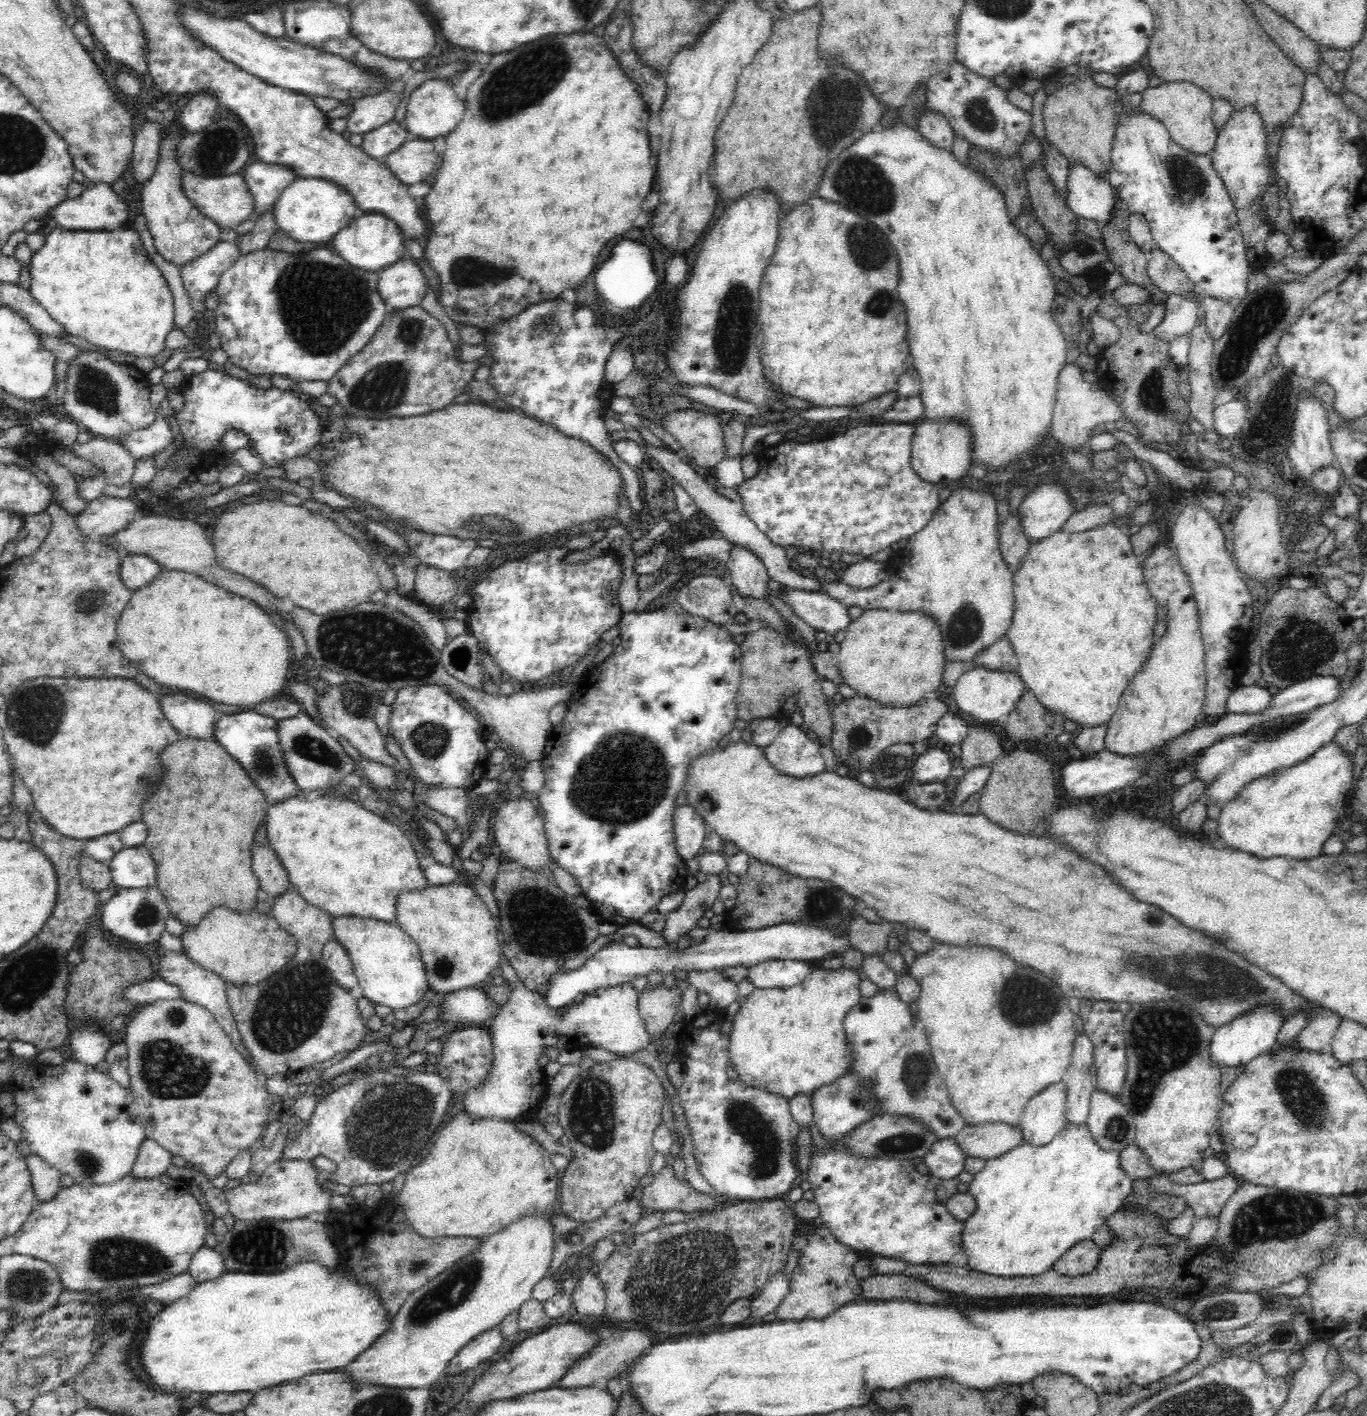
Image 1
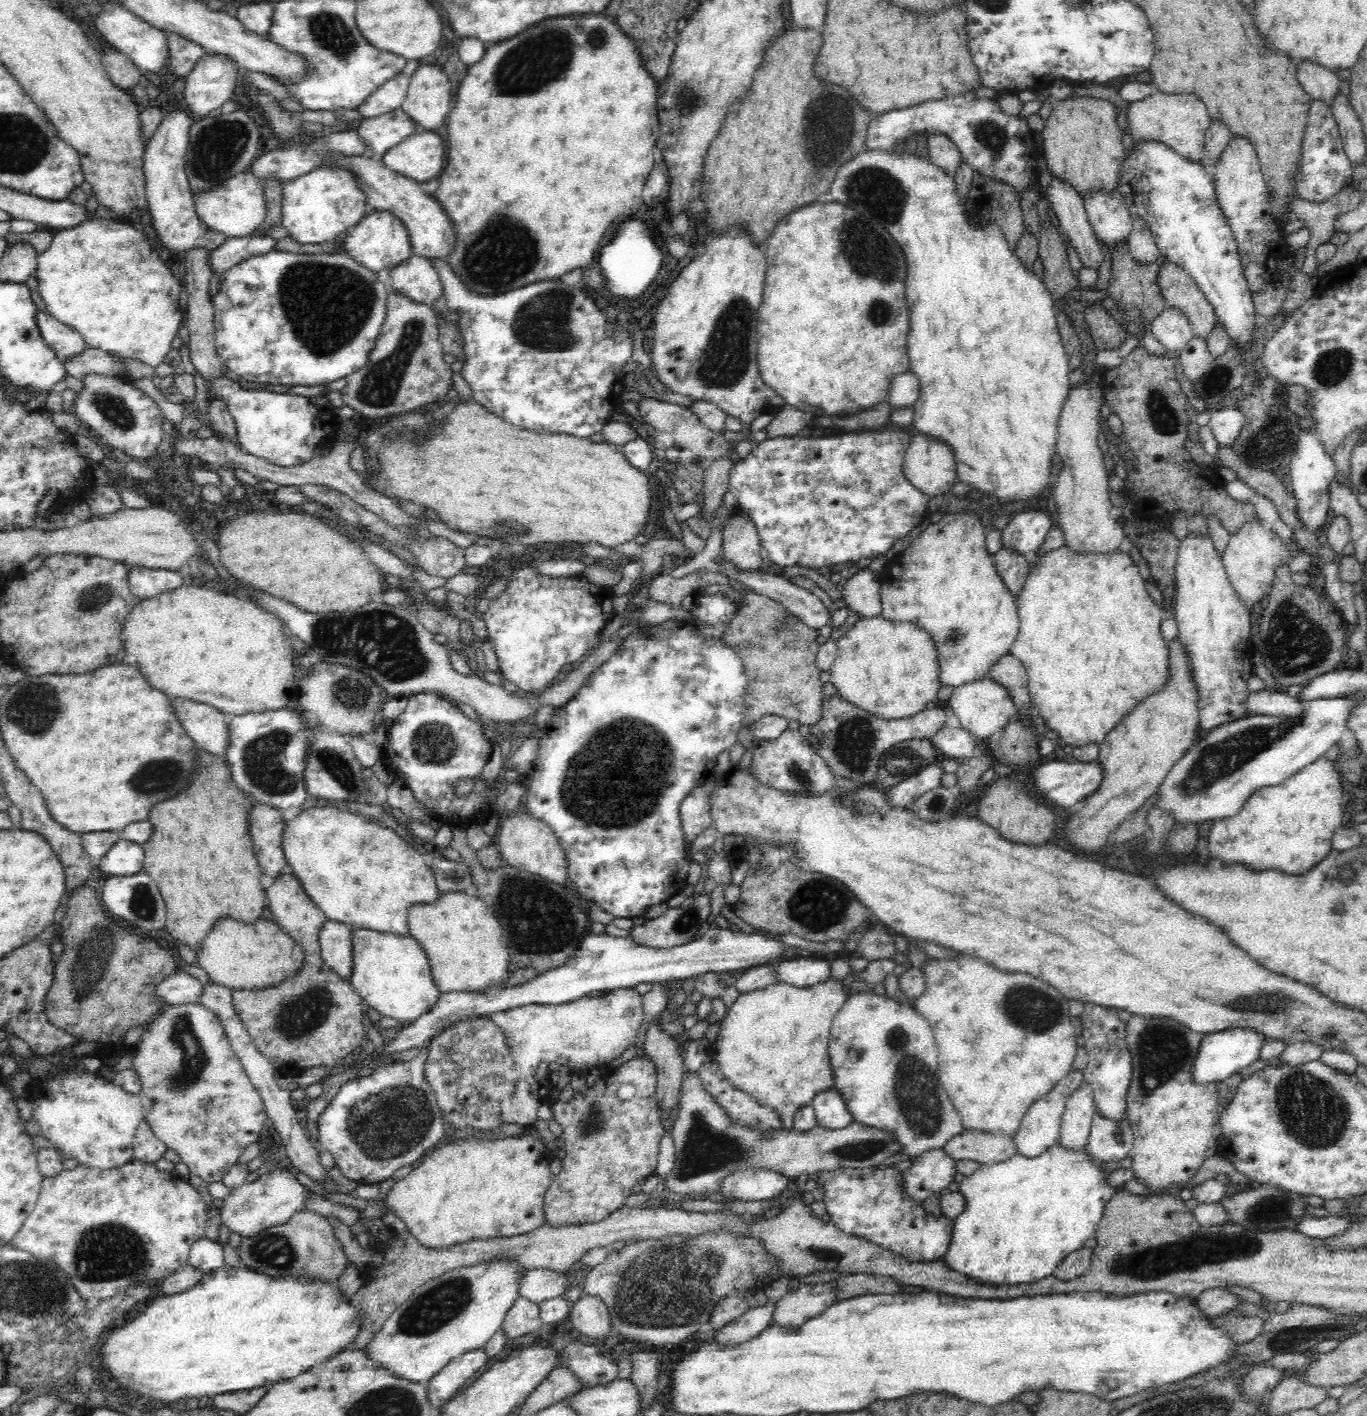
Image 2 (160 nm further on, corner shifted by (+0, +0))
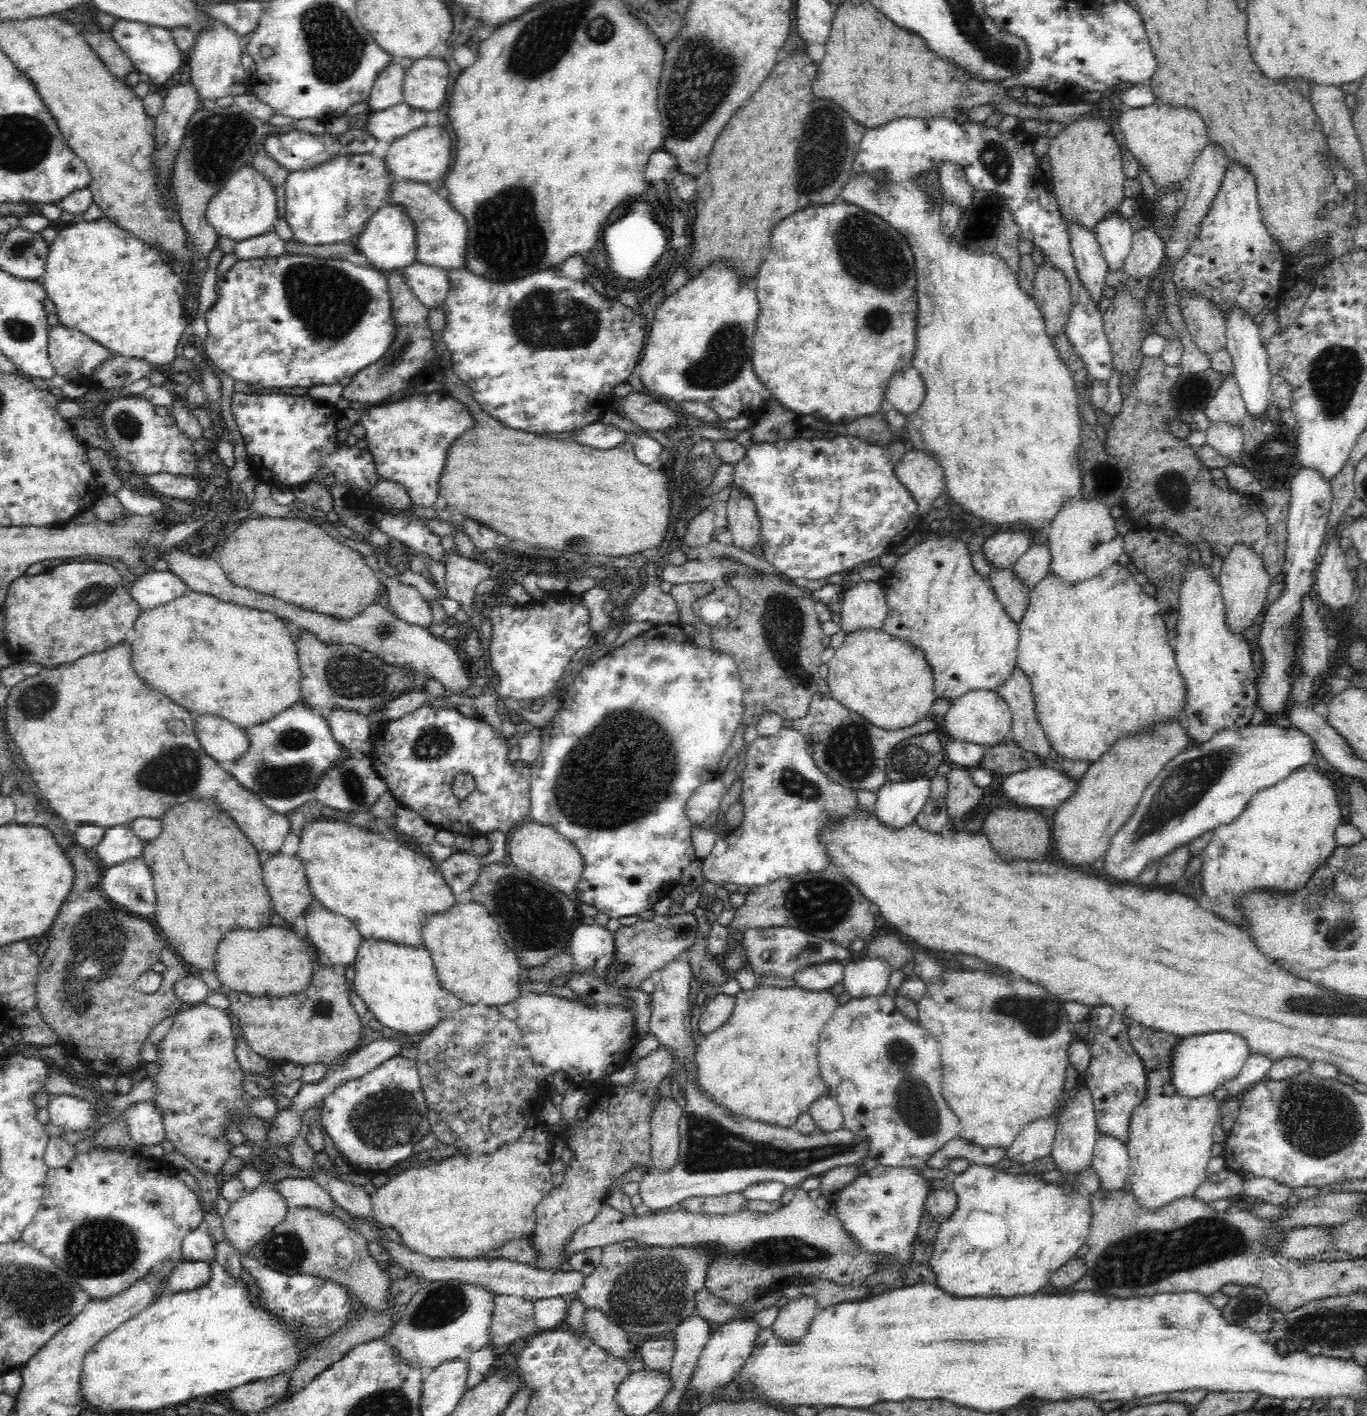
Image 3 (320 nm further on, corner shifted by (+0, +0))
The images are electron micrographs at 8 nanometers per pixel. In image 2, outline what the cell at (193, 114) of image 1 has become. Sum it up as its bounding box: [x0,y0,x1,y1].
[184,52,241,120]

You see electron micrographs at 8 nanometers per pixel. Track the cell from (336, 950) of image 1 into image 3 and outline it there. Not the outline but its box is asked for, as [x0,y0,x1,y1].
[302,901,363,967]

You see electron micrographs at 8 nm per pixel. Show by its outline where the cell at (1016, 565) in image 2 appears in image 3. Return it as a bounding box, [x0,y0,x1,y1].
[990,568,1031,626]

